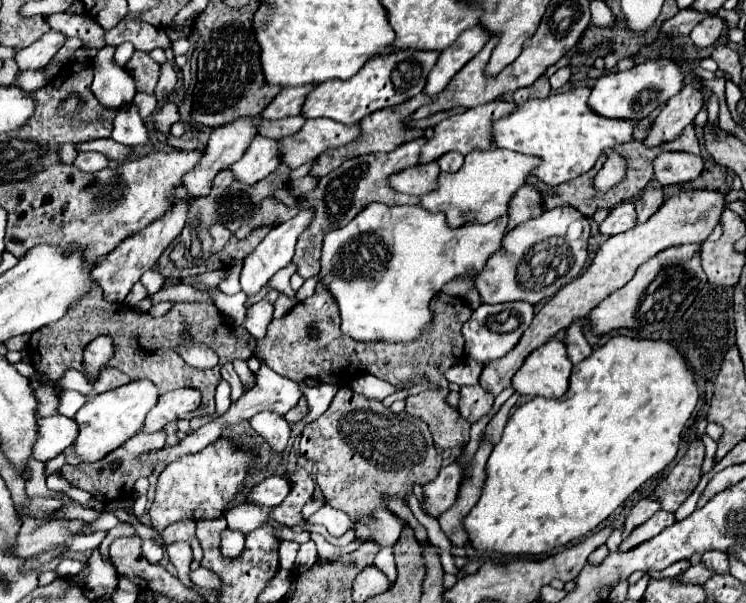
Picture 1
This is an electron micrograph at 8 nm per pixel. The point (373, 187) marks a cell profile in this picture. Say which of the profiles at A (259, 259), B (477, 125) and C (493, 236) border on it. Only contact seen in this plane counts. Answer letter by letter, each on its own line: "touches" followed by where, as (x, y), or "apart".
A: touches (304, 230)
B: touches (420, 151)
C: touches (354, 217)

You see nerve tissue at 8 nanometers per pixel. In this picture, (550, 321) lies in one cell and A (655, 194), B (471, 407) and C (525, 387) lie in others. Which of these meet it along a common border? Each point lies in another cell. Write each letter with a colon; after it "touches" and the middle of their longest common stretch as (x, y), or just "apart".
A: touches (652, 214)
B: touches (485, 391)
C: touches (526, 358)

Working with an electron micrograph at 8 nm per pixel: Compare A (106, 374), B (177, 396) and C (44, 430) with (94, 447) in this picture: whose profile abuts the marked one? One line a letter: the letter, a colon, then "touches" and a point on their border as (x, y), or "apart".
A: touches (111, 389)
B: touches (149, 411)
C: touches (78, 429)

